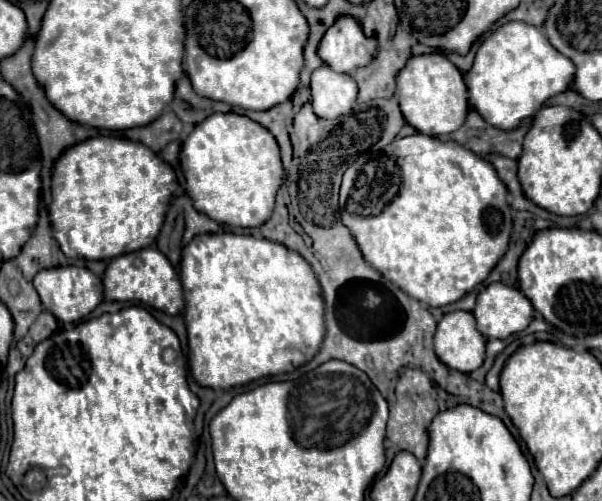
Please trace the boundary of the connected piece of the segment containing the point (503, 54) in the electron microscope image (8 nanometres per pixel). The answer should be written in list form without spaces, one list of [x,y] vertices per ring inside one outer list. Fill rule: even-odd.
[[[509,21],[493,31],[479,47],[471,71],[465,73],[469,103],[493,127],[511,131],[529,115],[535,115],[547,99],[567,91],[573,83],[575,65],[561,55],[541,27]]]

